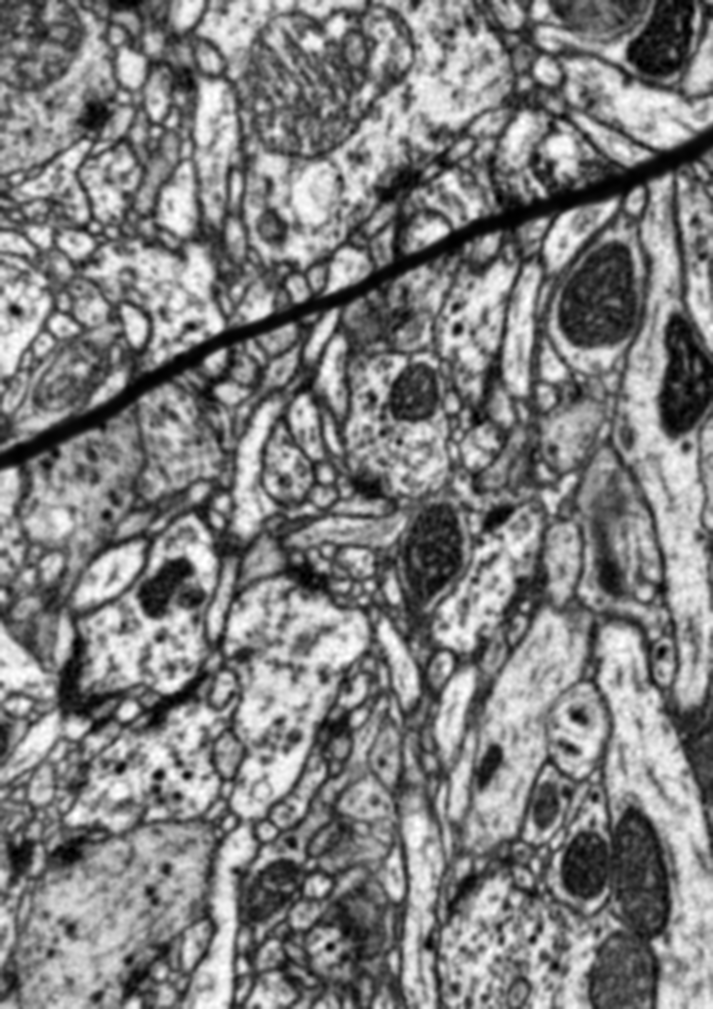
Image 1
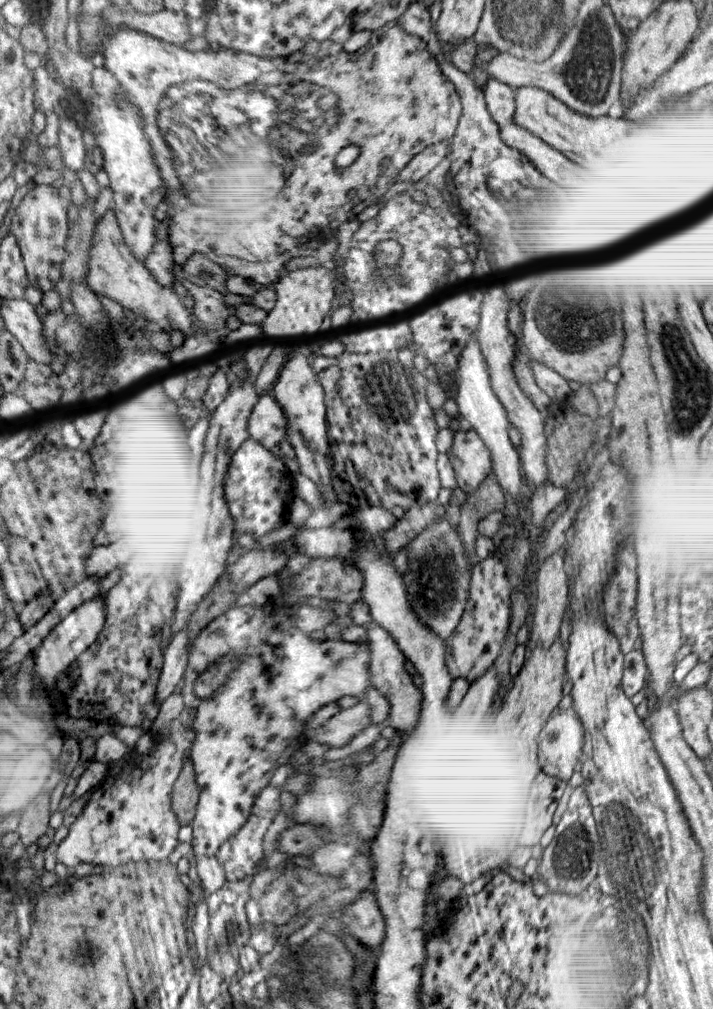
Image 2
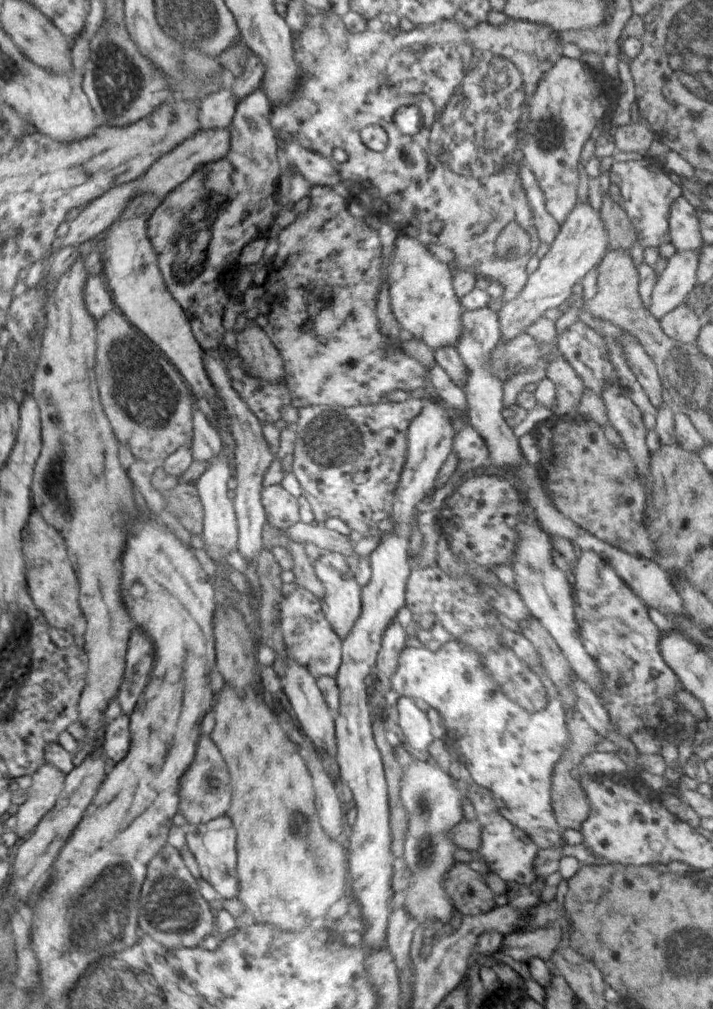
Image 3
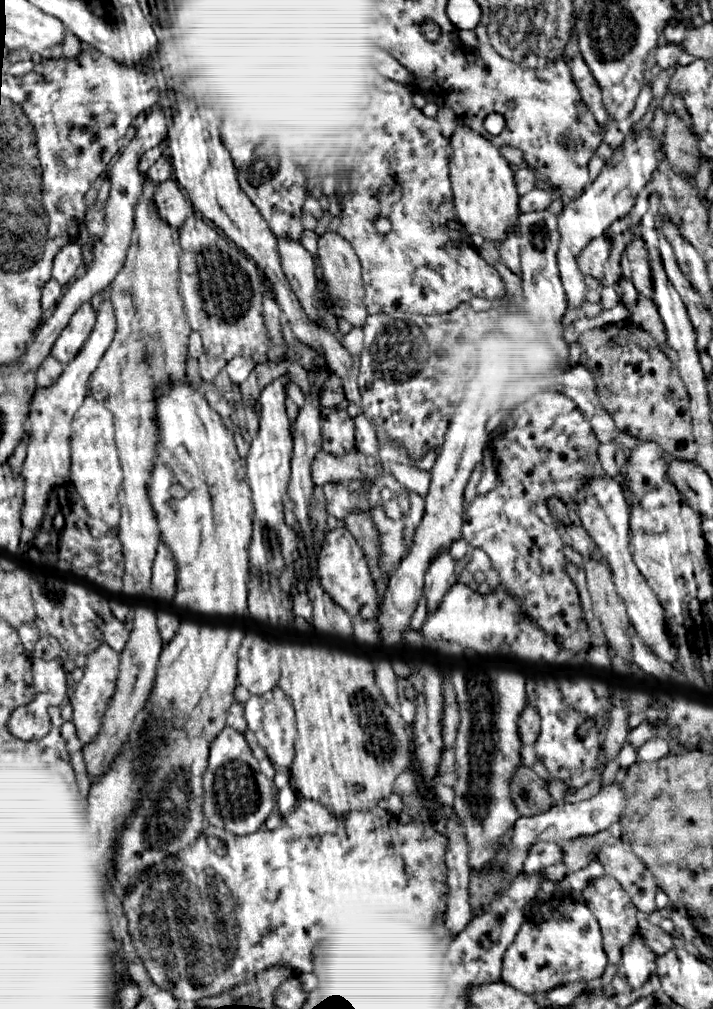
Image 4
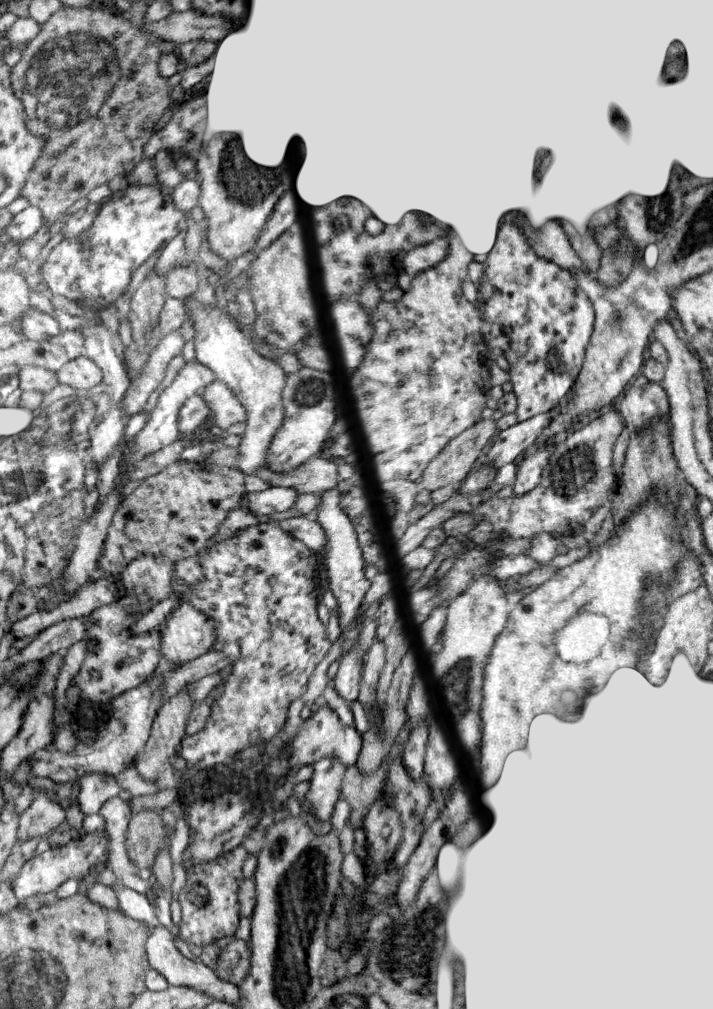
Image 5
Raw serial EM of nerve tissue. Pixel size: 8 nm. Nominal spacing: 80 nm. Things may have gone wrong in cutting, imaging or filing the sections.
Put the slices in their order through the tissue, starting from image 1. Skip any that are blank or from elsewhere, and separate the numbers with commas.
1, 2, 3, 4, 5

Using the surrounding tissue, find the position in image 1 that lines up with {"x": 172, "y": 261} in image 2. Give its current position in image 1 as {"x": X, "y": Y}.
{"x": 244, "y": 213}

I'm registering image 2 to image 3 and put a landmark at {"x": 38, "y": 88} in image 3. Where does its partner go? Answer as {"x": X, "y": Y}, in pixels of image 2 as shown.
{"x": 667, "y": 83}

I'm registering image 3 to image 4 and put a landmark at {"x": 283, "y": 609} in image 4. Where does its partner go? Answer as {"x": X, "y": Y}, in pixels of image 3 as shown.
{"x": 250, "y": 664}

